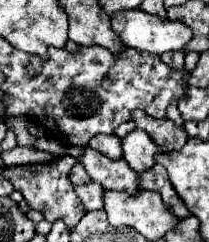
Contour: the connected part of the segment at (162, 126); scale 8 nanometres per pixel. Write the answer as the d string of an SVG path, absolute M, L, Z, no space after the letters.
M135 110L131 118L135 120L135 124L137 124L139 130L145 130L145 132L155 140L155 144L159 144L159 146L161 146L163 150L167 150L167 152L181 150L183 144L189 140L185 128L173 124L173 122L167 120L167 118L157 120L157 118L147 116L143 110Z

